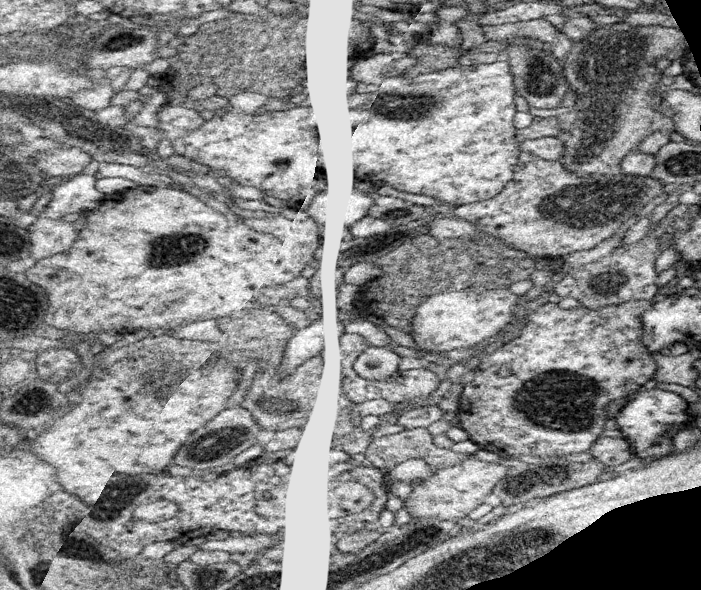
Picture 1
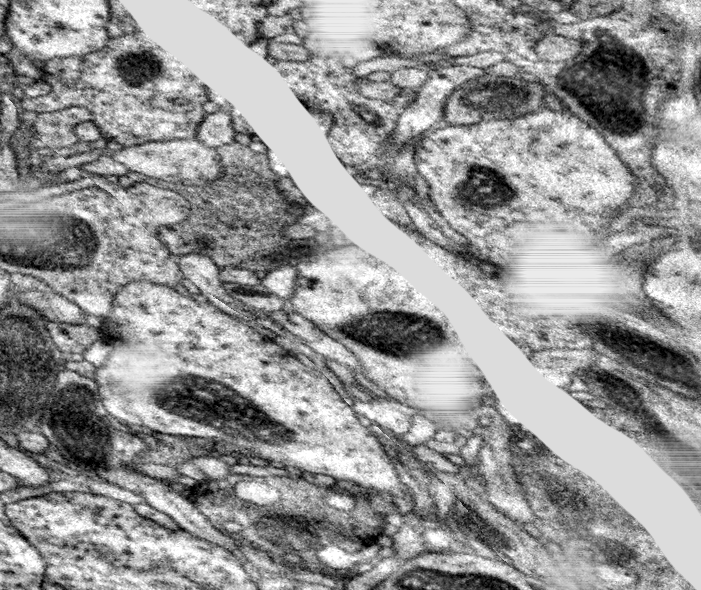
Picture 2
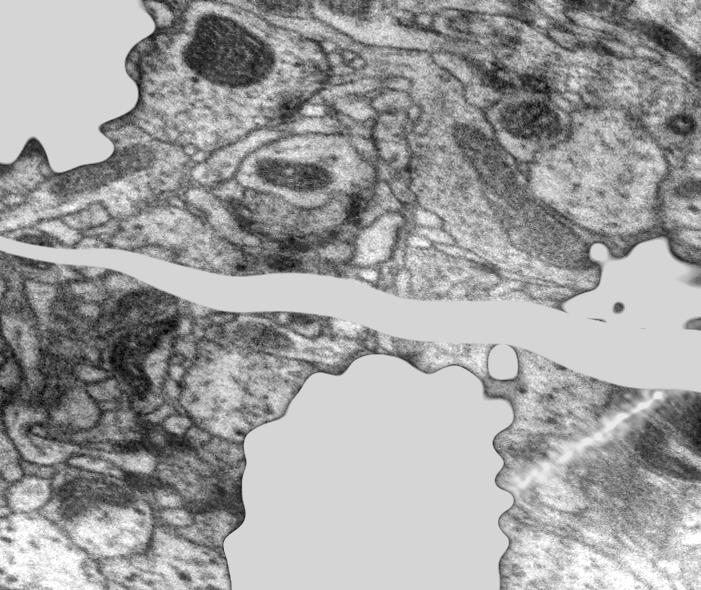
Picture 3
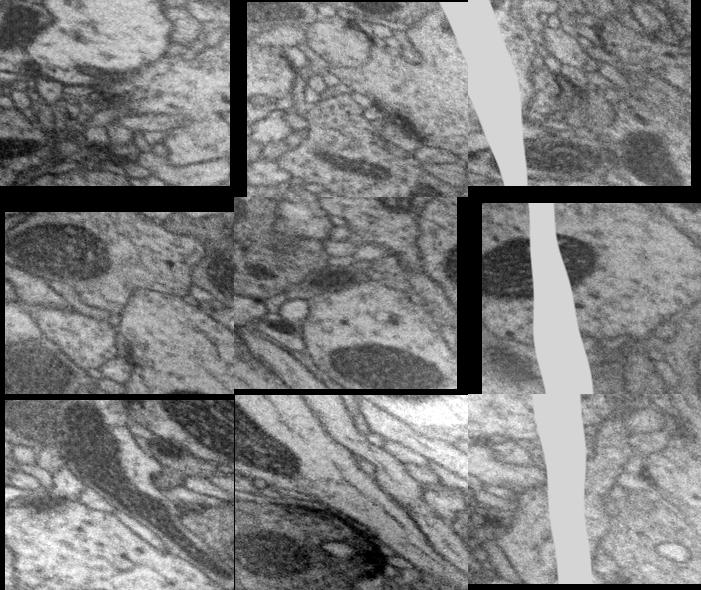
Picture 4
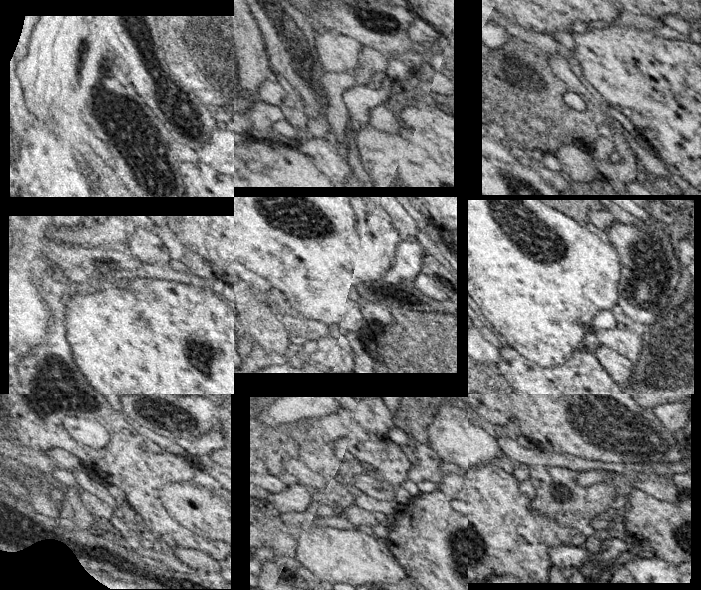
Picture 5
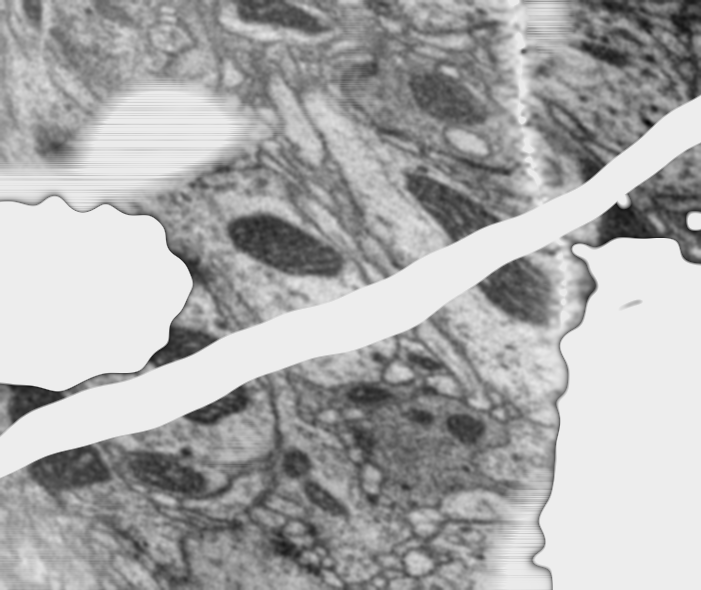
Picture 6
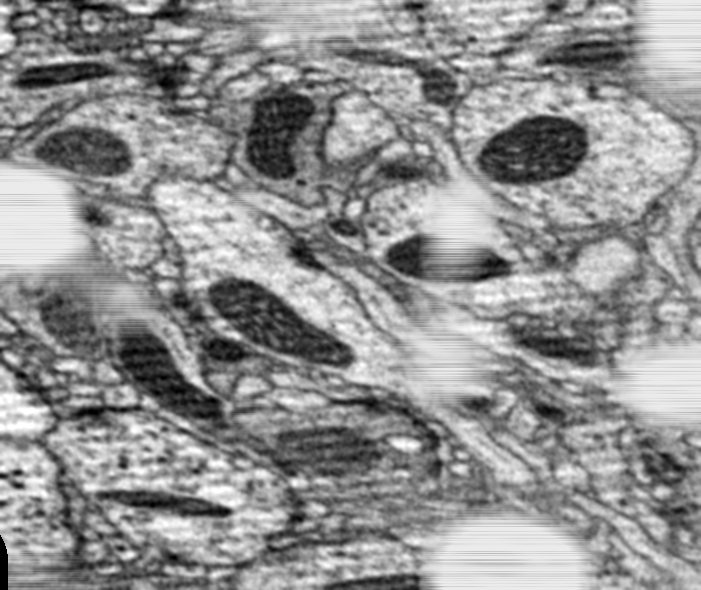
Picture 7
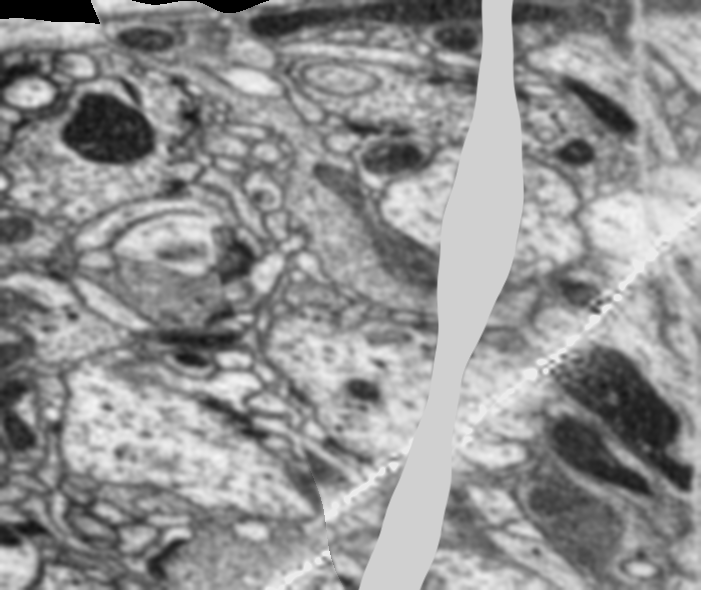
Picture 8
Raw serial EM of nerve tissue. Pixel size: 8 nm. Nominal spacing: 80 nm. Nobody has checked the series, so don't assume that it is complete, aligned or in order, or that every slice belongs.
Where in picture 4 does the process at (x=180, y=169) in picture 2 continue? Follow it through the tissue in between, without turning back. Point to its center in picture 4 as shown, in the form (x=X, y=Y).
(x=205, y=175)

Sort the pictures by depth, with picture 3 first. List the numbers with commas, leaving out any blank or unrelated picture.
3, 8, 1, 5, 2, 6, 4, 7

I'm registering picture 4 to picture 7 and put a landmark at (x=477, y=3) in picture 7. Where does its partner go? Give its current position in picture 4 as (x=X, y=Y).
(x=457, y=118)

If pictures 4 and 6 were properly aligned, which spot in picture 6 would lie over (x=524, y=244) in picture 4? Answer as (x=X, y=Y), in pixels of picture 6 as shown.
(x=200, y=419)

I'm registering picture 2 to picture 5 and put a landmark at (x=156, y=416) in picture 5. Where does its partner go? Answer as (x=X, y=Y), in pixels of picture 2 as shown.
(x=496, y=91)

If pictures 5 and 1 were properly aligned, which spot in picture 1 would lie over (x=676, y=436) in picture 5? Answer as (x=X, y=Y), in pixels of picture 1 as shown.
(x=660, y=168)

